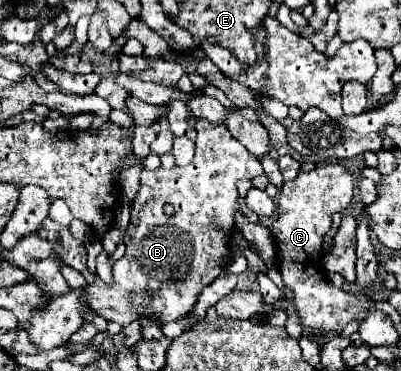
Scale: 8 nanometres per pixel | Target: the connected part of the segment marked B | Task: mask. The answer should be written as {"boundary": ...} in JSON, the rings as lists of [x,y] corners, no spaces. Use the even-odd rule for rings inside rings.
{"boundary":[[[198,119],[195,131],[195,157],[187,167],[141,171],[139,191],[131,205],[131,223],[125,231],[125,255],[113,265],[115,281],[107,285],[97,279],[93,285],[53,297],[45,311],[35,313],[29,319],[31,329],[27,329],[27,333],[37,347],[43,351],[59,347],[85,325],[81,297],[85,297],[87,307],[99,317],[119,325],[129,325],[143,315],[143,305],[147,305],[163,323],[177,321],[191,311],[201,289],[211,285],[227,267],[231,257],[227,243],[233,235],[231,227],[235,225],[235,205],[239,201],[235,181],[253,179],[263,173],[263,167],[259,157],[249,153],[225,125],[216,126]],[[165,203],[173,205],[171,217],[163,213]]]}

